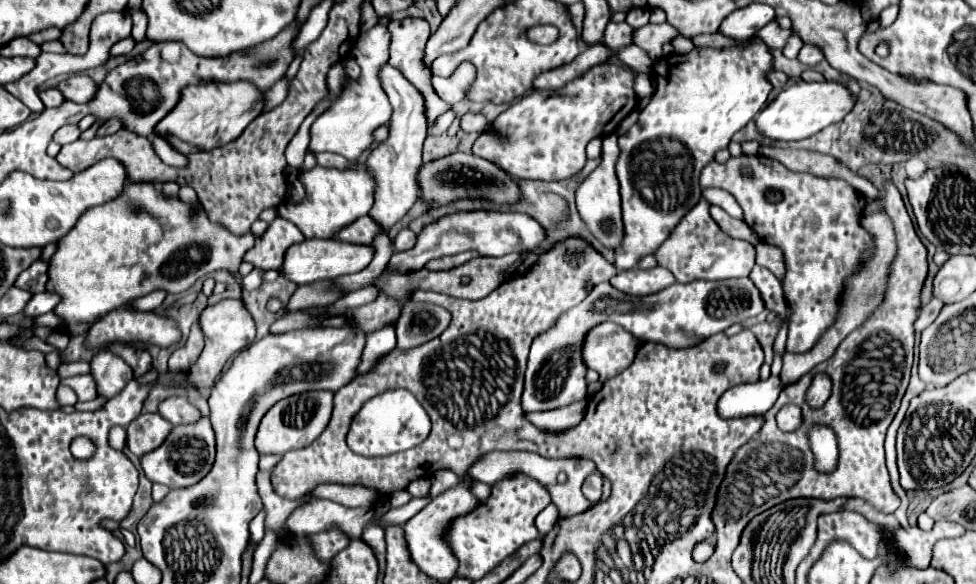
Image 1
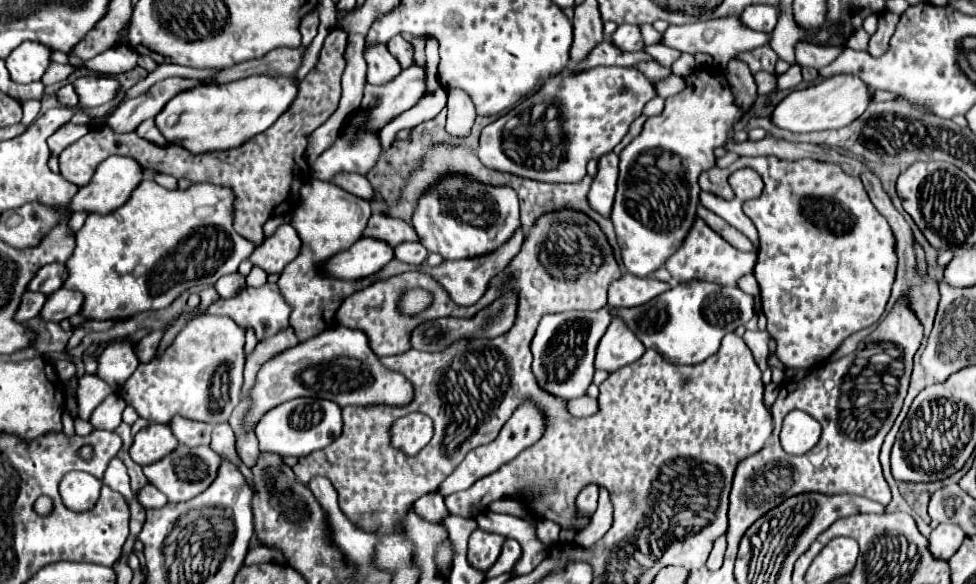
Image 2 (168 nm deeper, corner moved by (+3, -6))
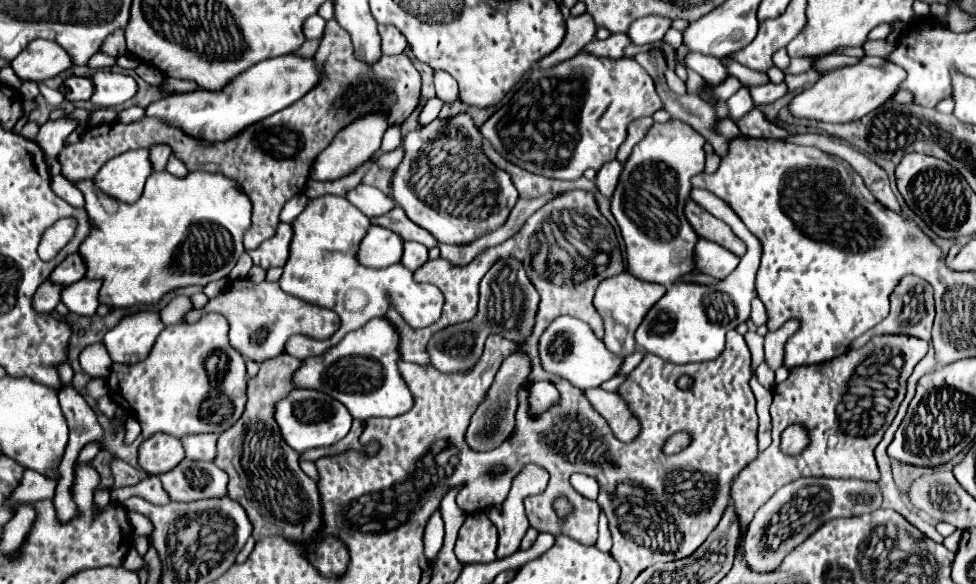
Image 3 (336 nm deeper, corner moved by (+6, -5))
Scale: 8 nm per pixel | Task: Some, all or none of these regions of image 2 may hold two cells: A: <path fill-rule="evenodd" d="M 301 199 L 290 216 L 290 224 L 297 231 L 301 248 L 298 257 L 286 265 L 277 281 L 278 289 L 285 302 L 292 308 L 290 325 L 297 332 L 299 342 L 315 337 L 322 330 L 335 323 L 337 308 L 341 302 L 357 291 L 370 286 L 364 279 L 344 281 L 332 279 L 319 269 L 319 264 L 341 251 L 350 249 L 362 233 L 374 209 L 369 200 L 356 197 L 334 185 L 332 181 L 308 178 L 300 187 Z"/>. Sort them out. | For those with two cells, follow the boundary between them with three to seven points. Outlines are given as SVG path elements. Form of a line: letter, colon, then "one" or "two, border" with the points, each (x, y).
A: one

